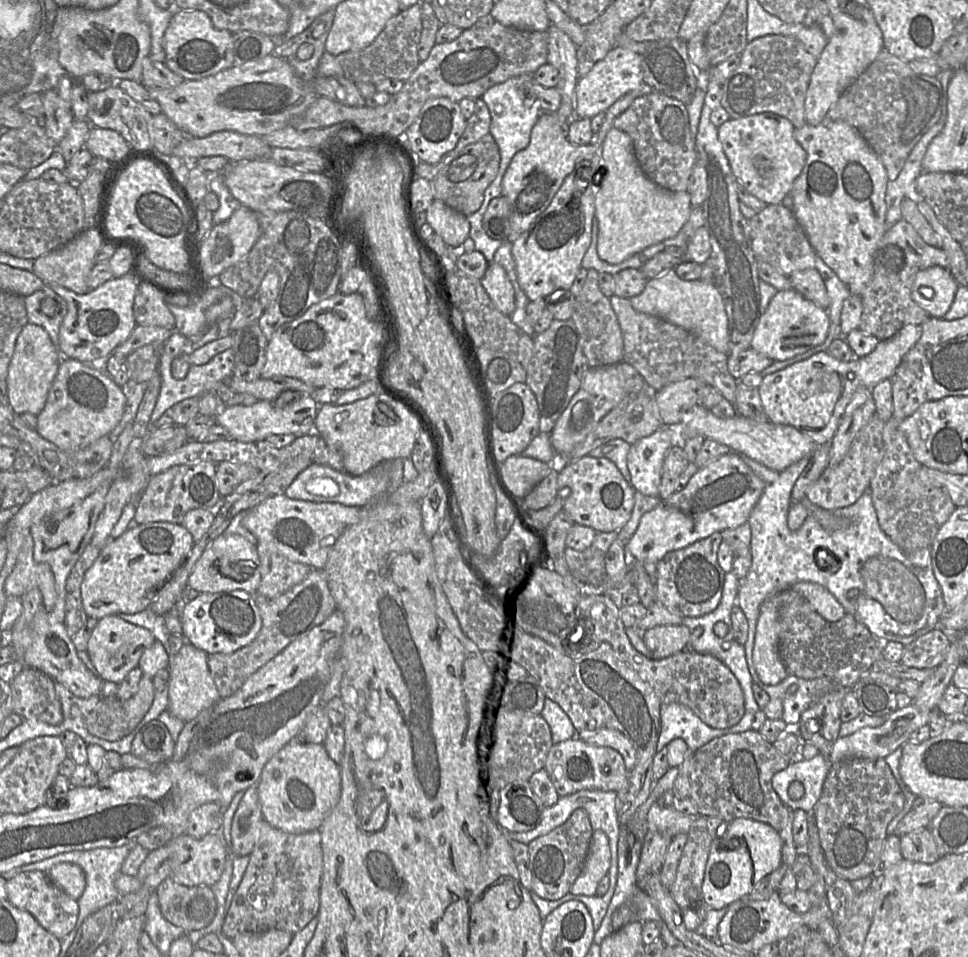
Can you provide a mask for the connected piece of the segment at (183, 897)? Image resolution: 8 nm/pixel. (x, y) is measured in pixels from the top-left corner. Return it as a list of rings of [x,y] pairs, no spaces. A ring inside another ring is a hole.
[[[168,876],[156,893],[165,919],[186,932],[208,926],[216,914],[216,898],[209,886],[187,887]]]

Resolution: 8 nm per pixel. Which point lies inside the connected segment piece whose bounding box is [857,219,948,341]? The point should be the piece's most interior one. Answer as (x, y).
(887, 306)

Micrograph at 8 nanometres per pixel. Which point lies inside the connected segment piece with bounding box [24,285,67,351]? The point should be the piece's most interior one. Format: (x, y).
(40, 305)

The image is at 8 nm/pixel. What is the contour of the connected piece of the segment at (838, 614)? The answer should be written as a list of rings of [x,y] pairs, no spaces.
[[[797,582],[790,589],[806,598],[814,610],[826,621],[838,621],[846,614],[838,600],[819,584]]]

